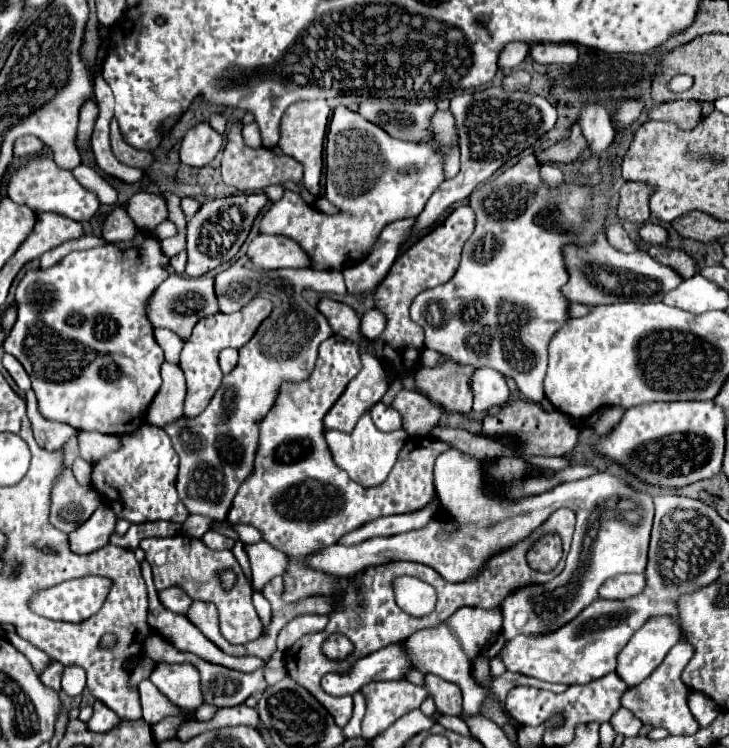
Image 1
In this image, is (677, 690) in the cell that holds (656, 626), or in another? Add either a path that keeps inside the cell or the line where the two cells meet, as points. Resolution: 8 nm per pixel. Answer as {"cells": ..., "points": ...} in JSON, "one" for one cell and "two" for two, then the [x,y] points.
{"cells":"two","points":[[629,688],[637,686],[642,680],[645,680],[652,674],[664,661],[668,652],[683,639]]}

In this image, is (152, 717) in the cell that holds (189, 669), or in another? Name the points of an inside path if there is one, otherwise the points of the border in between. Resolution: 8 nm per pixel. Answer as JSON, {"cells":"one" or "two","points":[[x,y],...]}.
{"cells":"two","points":[[149,679],[162,694],[165,694],[170,699],[170,702],[173,702],[184,711],[195,711]]}

